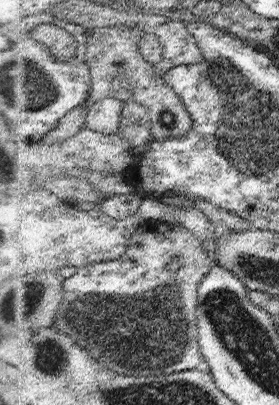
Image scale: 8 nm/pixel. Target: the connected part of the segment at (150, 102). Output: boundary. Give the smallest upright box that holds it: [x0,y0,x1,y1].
[87,21,194,140]

